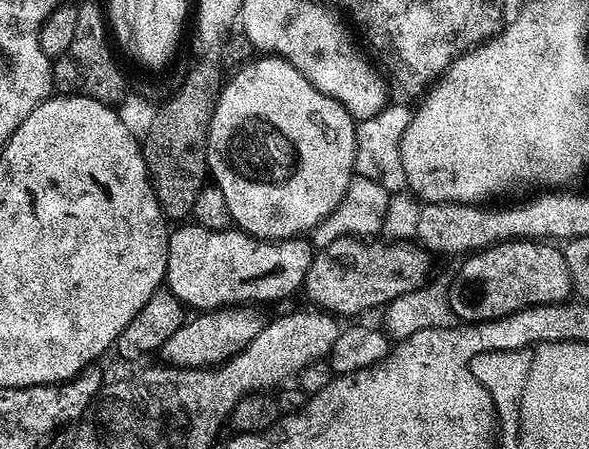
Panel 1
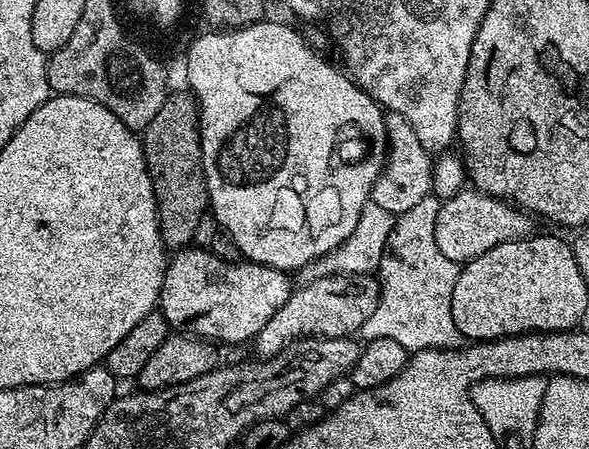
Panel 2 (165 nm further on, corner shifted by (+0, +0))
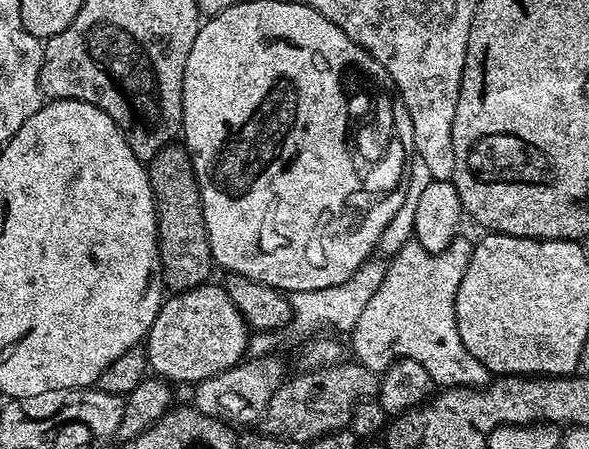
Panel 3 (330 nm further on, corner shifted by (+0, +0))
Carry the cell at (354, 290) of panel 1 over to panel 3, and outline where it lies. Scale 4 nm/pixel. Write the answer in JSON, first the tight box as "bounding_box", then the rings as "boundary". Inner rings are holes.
{"bounding_box":[194,355,286,426],"boundary":[[[279,355],[260,356],[245,359],[236,367],[226,370],[209,380],[202,380],[195,385],[196,400],[194,406],[203,416],[223,420],[229,426],[252,424],[263,421],[270,398],[278,391],[286,379],[284,364]]]}

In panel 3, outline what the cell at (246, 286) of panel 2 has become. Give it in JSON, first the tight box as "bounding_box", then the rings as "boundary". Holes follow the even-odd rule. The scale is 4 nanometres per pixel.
{"bounding_box":[146,282,249,386],"boundary":[[[216,282],[200,284],[186,292],[169,295],[160,305],[146,337],[148,367],[157,377],[163,378],[173,385],[195,386],[200,381],[214,378],[241,363],[248,350],[249,337],[248,323],[242,318],[238,306],[234,306],[234,302],[230,302],[226,290]]]}

